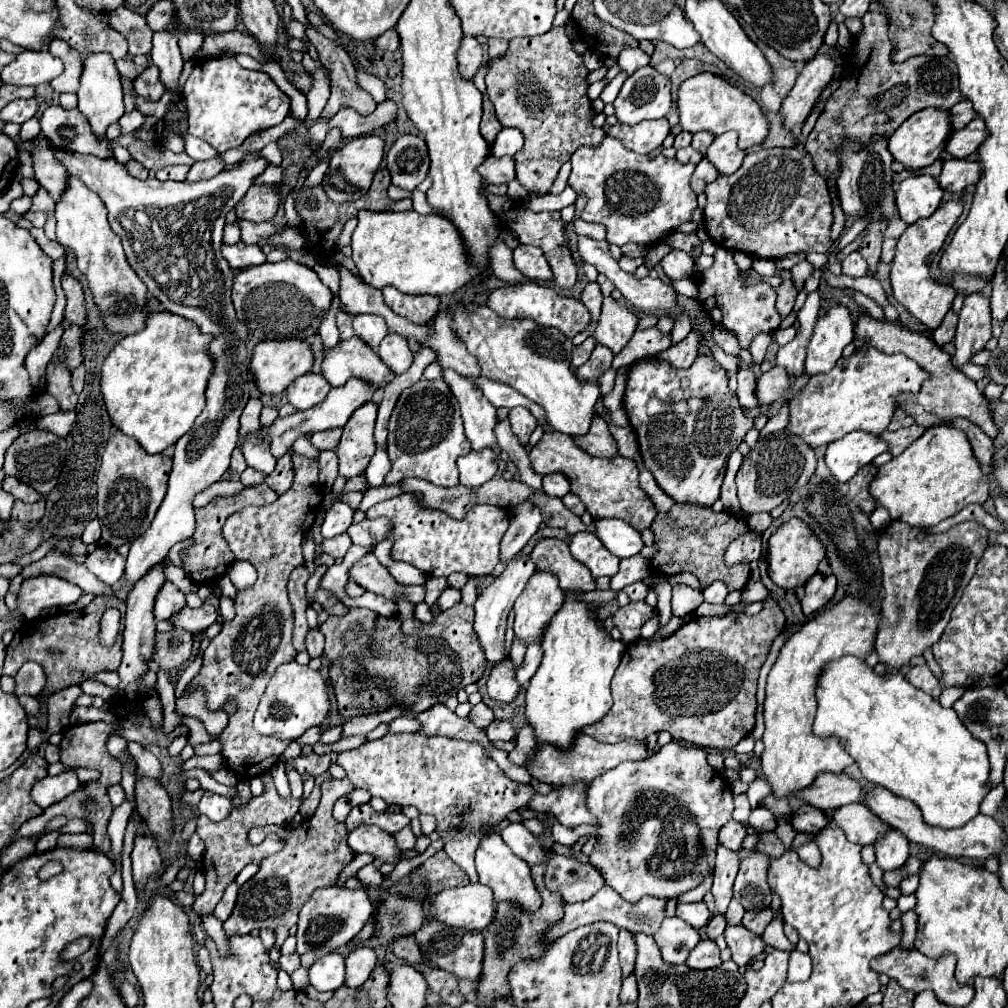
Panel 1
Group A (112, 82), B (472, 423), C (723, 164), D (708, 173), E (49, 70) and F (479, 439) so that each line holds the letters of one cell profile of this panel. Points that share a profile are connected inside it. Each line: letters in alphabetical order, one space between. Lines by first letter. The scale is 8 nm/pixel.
A
B F
C
D
E

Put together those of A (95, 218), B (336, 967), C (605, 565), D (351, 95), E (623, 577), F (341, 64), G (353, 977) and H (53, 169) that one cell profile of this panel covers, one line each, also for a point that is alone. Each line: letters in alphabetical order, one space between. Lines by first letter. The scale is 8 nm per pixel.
A
B
C
D F
E
G
H

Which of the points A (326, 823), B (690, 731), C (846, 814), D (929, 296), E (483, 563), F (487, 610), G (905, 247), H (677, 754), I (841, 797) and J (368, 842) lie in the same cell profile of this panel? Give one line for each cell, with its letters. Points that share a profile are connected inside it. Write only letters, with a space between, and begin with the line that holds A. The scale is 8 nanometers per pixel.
A
B
C
D G
E
F
H
I
J

